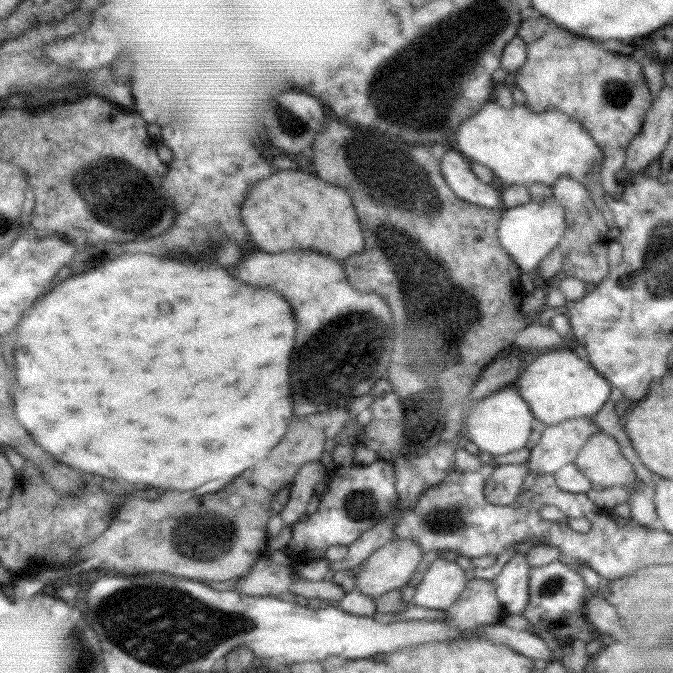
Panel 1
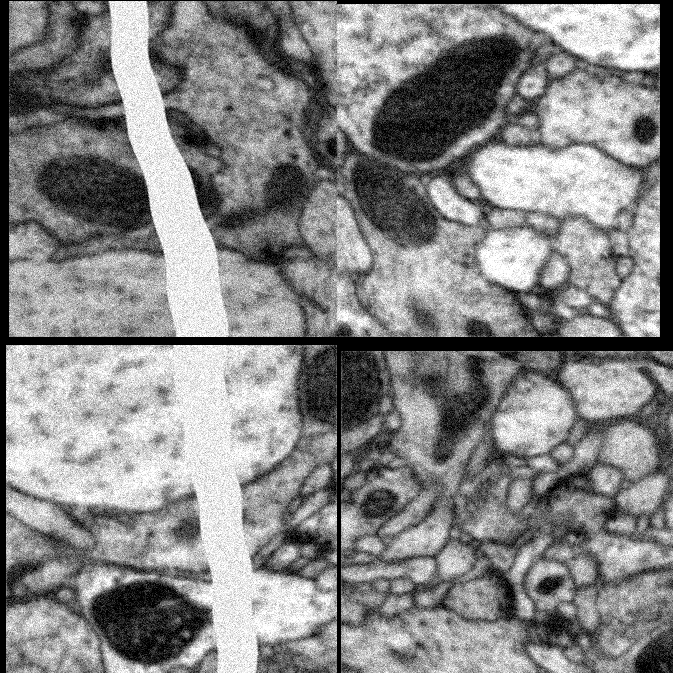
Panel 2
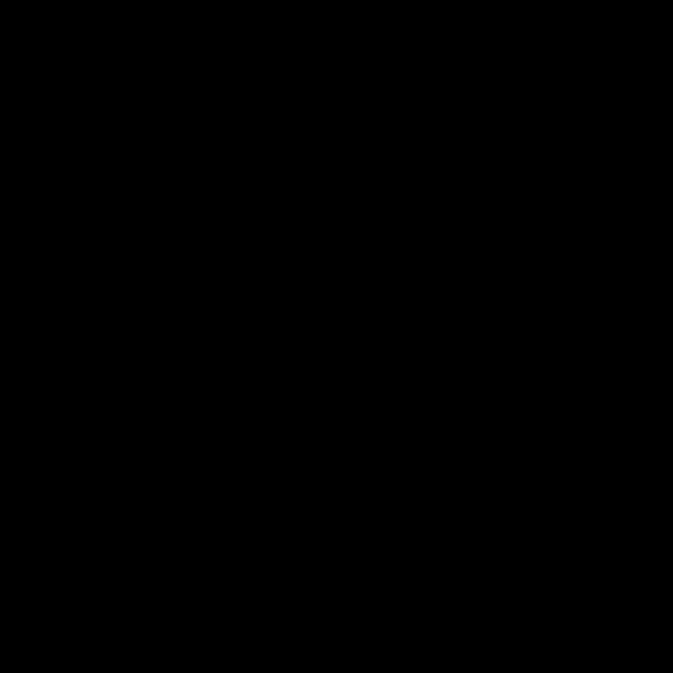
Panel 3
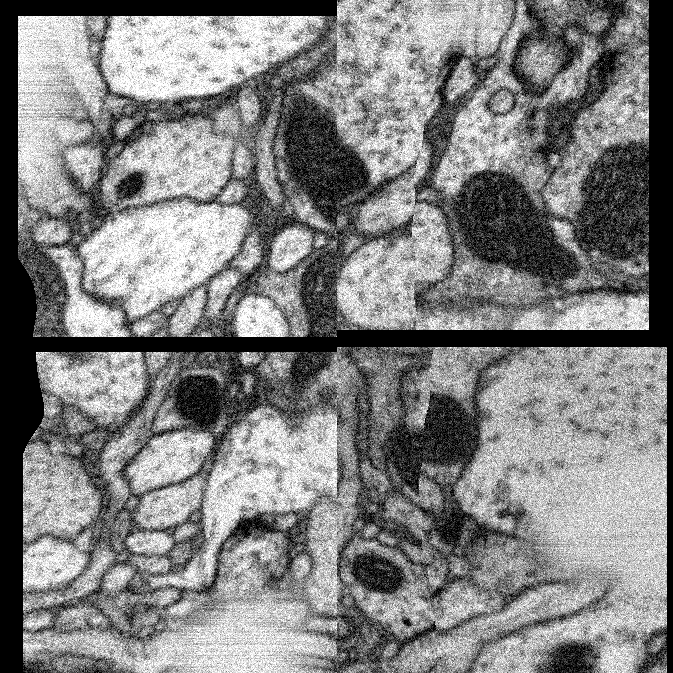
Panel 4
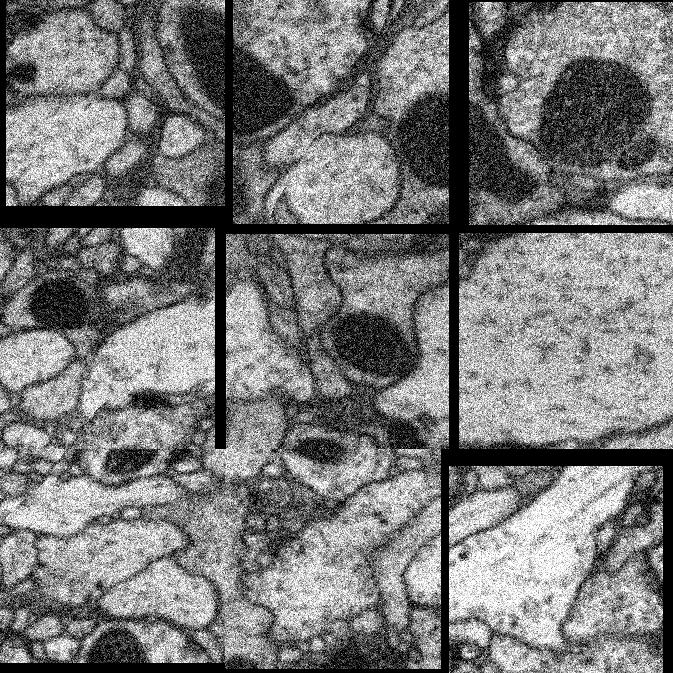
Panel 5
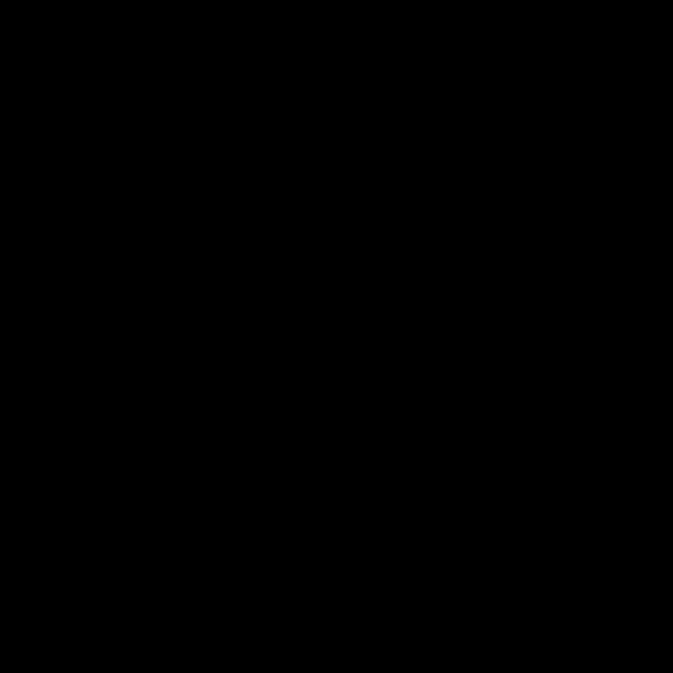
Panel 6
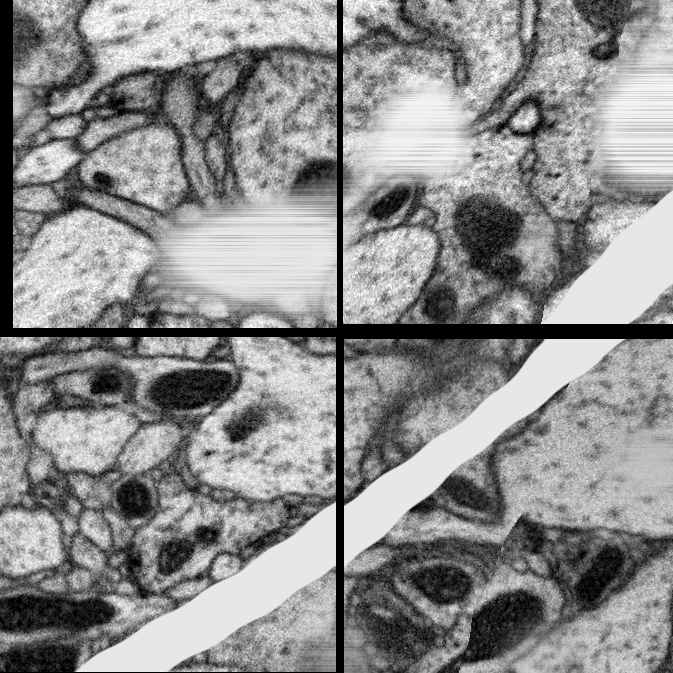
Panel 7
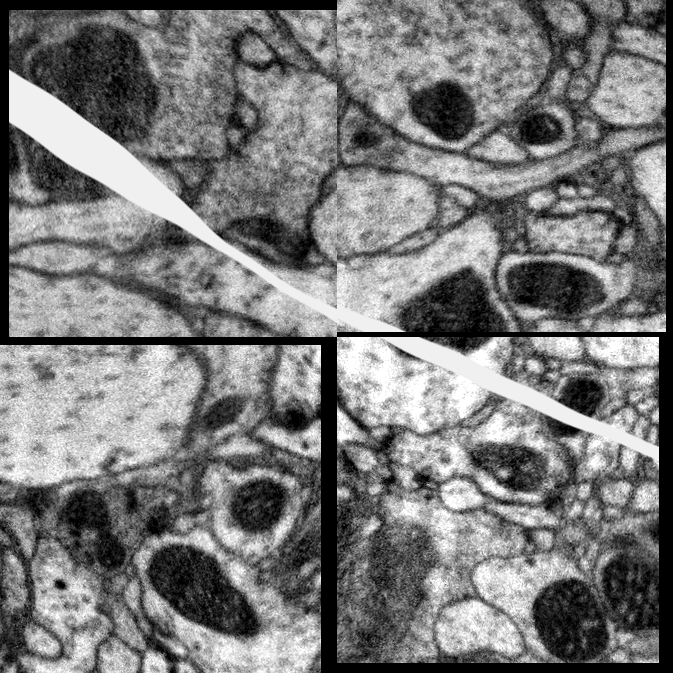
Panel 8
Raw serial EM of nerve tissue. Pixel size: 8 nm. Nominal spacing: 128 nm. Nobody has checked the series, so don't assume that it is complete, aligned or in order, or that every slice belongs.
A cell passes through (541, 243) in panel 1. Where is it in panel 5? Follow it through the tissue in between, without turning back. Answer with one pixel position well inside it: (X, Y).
(148, 236)

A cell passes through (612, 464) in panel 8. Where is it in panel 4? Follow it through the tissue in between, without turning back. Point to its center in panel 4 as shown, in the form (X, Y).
(144, 543)

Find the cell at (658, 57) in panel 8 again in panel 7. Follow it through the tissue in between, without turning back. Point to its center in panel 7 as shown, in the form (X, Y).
(103, 129)

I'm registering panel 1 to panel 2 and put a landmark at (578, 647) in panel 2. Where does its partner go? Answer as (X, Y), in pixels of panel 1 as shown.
(586, 635)

